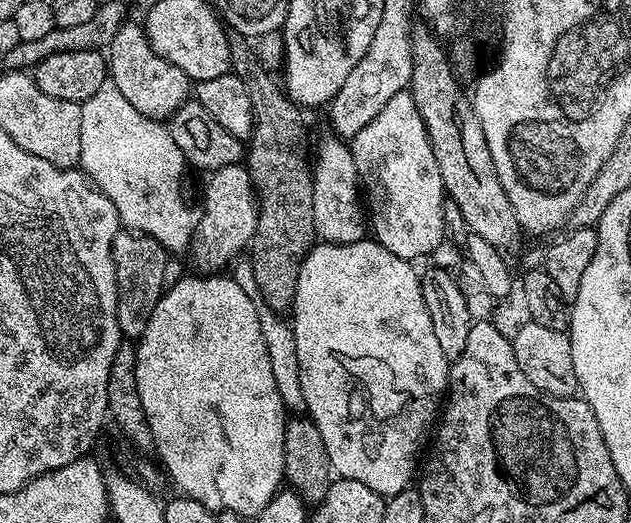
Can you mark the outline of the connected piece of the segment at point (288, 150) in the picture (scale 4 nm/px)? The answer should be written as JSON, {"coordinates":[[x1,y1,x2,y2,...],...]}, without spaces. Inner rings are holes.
{"coordinates":[[230,33,229,47,231,48,230,71,237,74,239,80,245,82,247,96,251,96,251,106,255,115,251,135,253,147,250,150,248,147,247,150,247,169,253,181,253,188,257,192,257,227,251,243,255,284,259,284,260,299,264,305,270,306,276,314,284,315,293,308,295,288,299,284,299,268,318,241,312,207,313,174,308,161,306,164,304,160,304,152,293,147,301,146,305,142,306,111,289,99,289,95,279,85,278,79,276,82,272,78,274,75,271,70,260,62,254,43,246,35]]}

